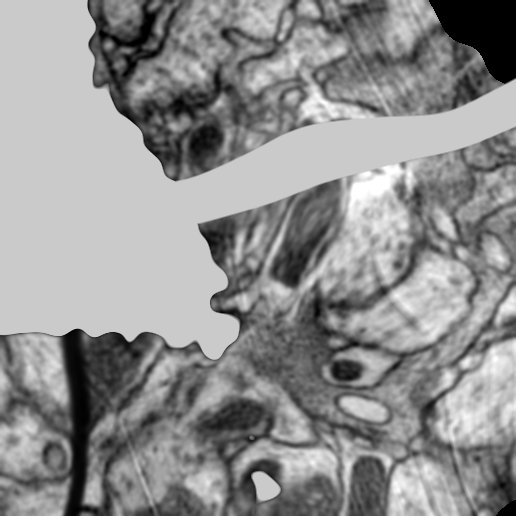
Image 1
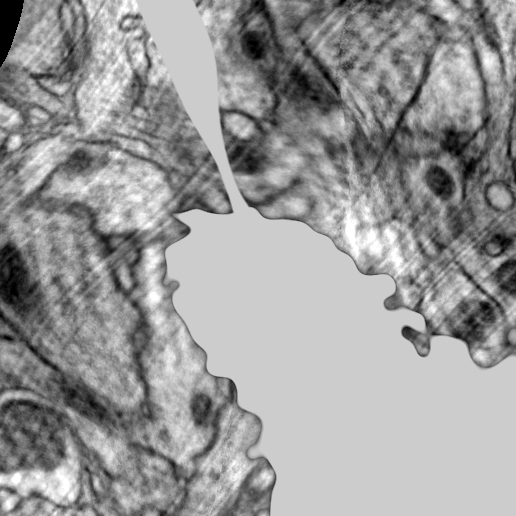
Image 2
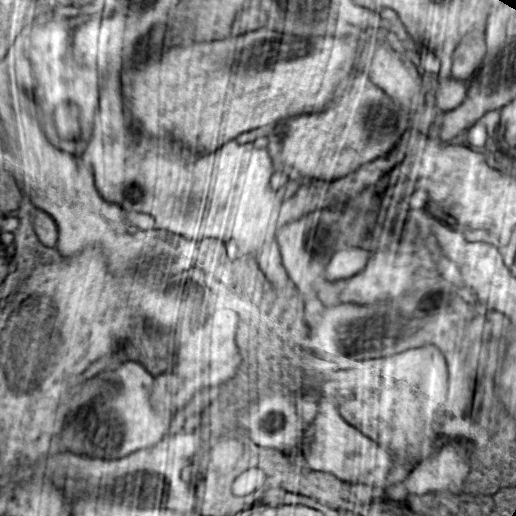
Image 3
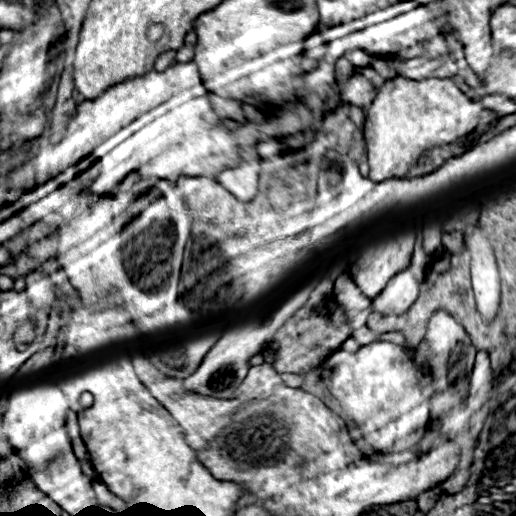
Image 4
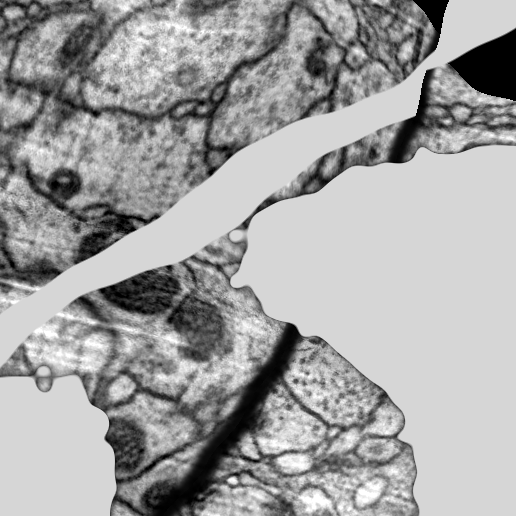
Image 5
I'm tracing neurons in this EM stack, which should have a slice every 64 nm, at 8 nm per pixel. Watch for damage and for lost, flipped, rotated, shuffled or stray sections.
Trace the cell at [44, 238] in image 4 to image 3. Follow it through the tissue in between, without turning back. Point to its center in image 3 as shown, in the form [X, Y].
[46, 227]

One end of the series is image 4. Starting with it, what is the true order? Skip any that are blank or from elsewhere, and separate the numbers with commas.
4, 5, 2, 3, 1

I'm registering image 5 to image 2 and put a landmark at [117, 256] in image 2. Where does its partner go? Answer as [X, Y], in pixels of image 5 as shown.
[205, 96]

